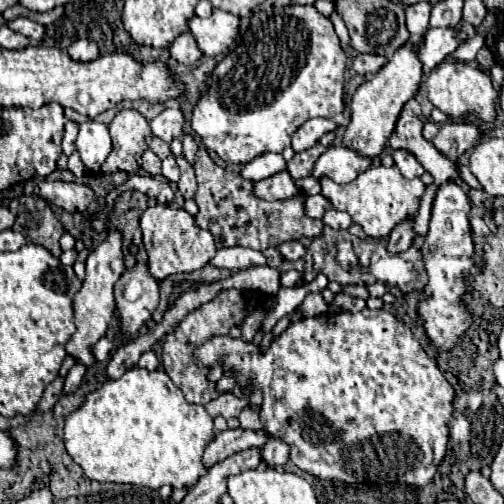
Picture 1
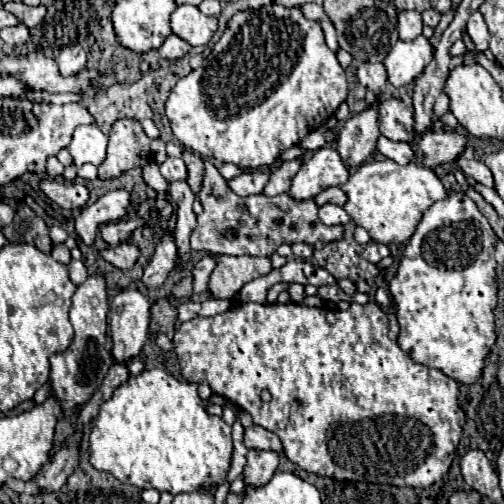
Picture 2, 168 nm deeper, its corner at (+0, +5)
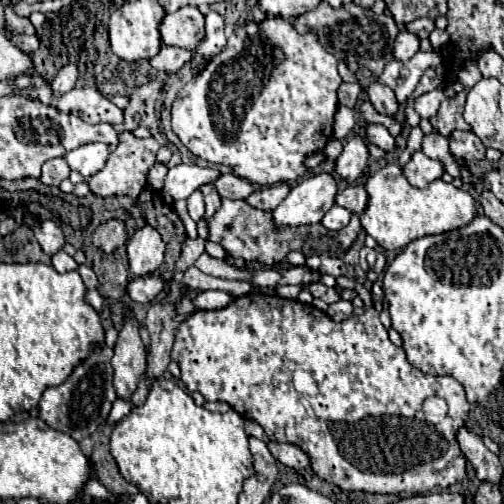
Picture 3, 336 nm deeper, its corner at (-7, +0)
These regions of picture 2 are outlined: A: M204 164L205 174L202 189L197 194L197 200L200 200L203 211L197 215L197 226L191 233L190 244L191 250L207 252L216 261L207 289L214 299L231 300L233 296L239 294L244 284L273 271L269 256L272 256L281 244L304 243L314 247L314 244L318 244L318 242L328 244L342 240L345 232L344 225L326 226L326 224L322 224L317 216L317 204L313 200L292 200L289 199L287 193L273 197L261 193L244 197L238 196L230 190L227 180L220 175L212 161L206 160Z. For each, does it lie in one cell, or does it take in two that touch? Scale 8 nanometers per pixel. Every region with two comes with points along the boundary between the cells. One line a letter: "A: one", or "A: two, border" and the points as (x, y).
A: two, border (210, 254), (247, 254), (268, 257)

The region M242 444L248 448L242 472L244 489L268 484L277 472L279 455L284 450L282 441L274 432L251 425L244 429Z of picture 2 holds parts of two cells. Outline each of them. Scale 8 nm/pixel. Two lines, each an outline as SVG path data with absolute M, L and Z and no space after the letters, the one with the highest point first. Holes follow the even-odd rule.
M251 425L244 429L242 444L246 445L248 449L271 451L276 455L281 455L284 450L282 441L274 432L257 425Z
M248 449L242 476L244 489L260 488L274 477L277 472L279 455L275 452Z

